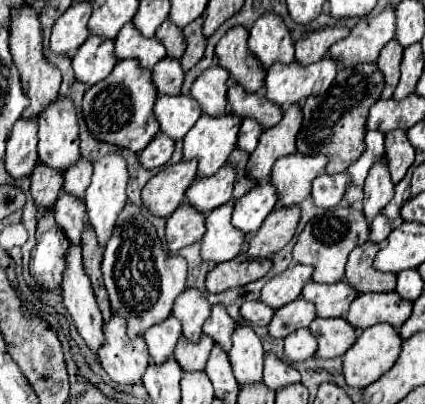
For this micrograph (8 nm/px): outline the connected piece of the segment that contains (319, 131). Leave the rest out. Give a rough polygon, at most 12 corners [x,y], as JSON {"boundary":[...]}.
{"boundary":[[377,63],[343,67],[303,105],[297,151],[347,171],[365,151]]}

